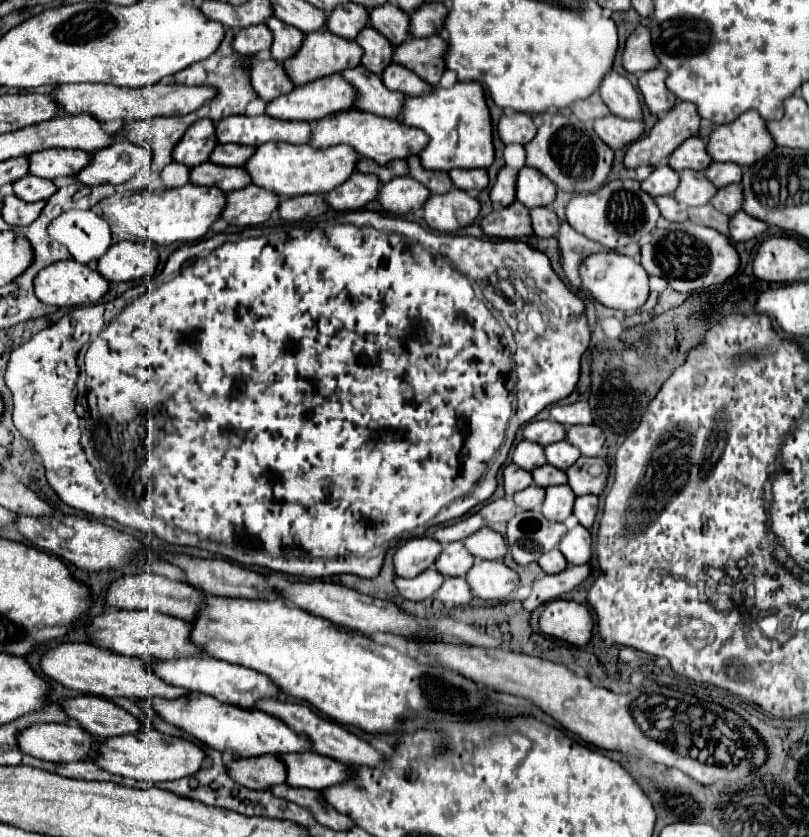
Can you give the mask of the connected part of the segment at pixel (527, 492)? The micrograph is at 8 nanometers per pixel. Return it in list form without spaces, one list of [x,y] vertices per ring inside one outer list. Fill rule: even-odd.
[[[530,485],[526,487],[524,491],[518,491],[514,495],[514,501],[518,507],[522,509],[540,509],[542,501],[544,501],[544,493],[546,489],[544,487],[538,487],[538,485]]]

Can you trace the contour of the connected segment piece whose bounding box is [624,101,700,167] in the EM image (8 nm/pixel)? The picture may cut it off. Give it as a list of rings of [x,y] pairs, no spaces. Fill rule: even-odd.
[[[678,101],[674,109],[670,109],[654,129],[634,141],[624,157],[626,167],[650,165],[656,167],[660,161],[668,159],[676,147],[680,147],[688,137],[698,135],[700,131],[700,115],[694,103]]]

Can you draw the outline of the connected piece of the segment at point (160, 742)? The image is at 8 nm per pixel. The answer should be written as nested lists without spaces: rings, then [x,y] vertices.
[[[136,731],[120,737],[106,737],[104,745],[100,745],[100,757],[96,757],[94,763],[114,775],[156,783],[188,777],[202,767],[202,761],[204,751],[186,739],[160,735],[154,731]]]

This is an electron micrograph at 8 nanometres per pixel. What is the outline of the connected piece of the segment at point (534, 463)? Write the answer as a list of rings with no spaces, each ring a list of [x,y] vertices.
[[[524,439],[522,443],[516,445],[514,455],[512,455],[512,461],[514,461],[518,467],[522,467],[522,469],[532,471],[532,469],[536,469],[536,467],[540,467],[540,465],[546,463],[544,447],[538,445],[538,443],[534,443],[534,441],[526,441],[526,439]]]

